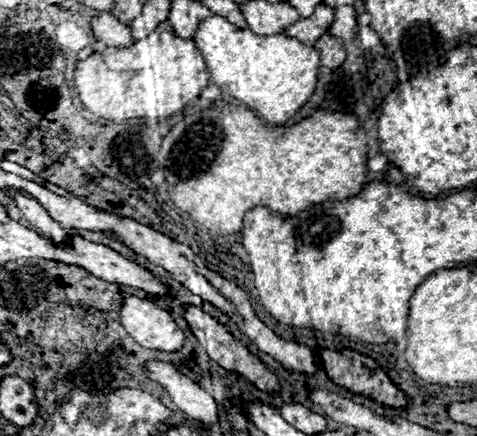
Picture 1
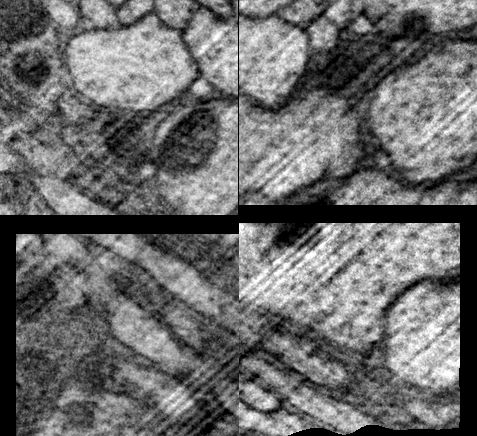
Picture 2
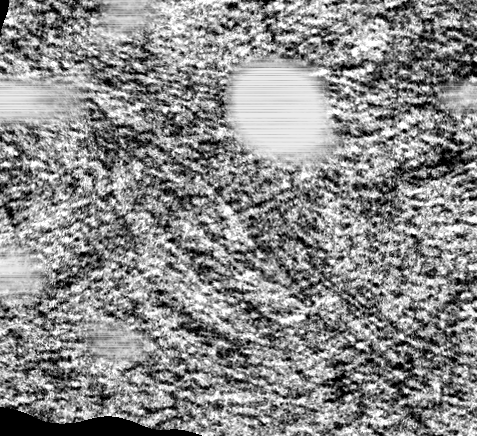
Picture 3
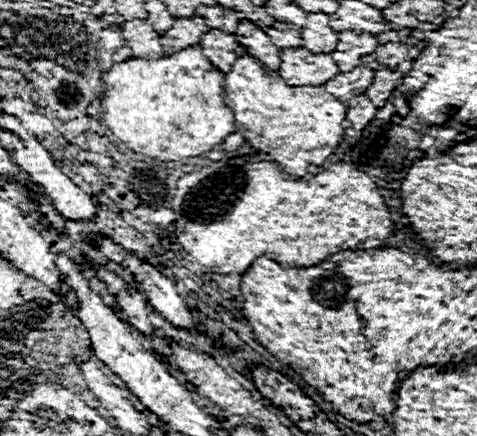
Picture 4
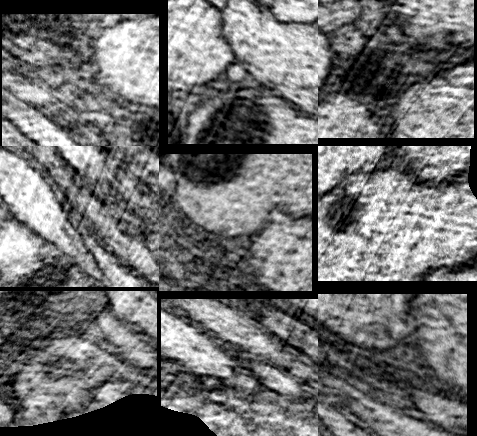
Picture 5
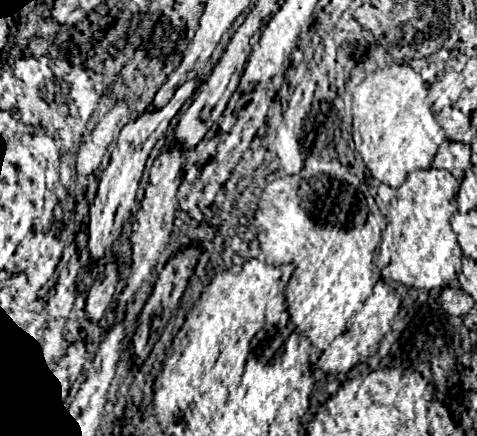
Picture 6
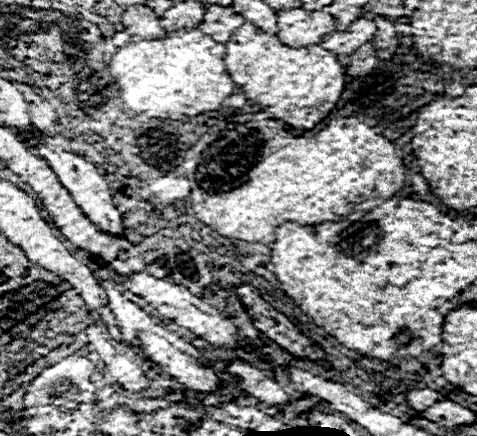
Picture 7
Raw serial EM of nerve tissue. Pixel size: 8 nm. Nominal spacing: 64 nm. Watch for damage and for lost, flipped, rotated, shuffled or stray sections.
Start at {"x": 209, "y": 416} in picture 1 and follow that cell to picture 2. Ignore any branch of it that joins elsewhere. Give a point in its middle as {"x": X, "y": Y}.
{"x": 170, "y": 395}

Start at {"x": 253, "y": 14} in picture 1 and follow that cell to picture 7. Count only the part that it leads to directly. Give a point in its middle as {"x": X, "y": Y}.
{"x": 297, "y": 28}

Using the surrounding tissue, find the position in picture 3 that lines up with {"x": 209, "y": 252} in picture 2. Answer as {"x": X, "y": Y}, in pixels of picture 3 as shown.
{"x": 262, "y": 200}

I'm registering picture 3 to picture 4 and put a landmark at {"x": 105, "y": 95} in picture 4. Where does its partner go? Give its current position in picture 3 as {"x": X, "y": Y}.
{"x": 146, "y": 27}

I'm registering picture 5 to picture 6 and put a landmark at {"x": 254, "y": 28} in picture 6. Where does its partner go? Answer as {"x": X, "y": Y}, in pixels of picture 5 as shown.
{"x": 68, "y": 177}

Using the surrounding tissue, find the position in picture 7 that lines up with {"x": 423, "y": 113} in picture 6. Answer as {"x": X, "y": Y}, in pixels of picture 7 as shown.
{"x": 161, "y": 46}

